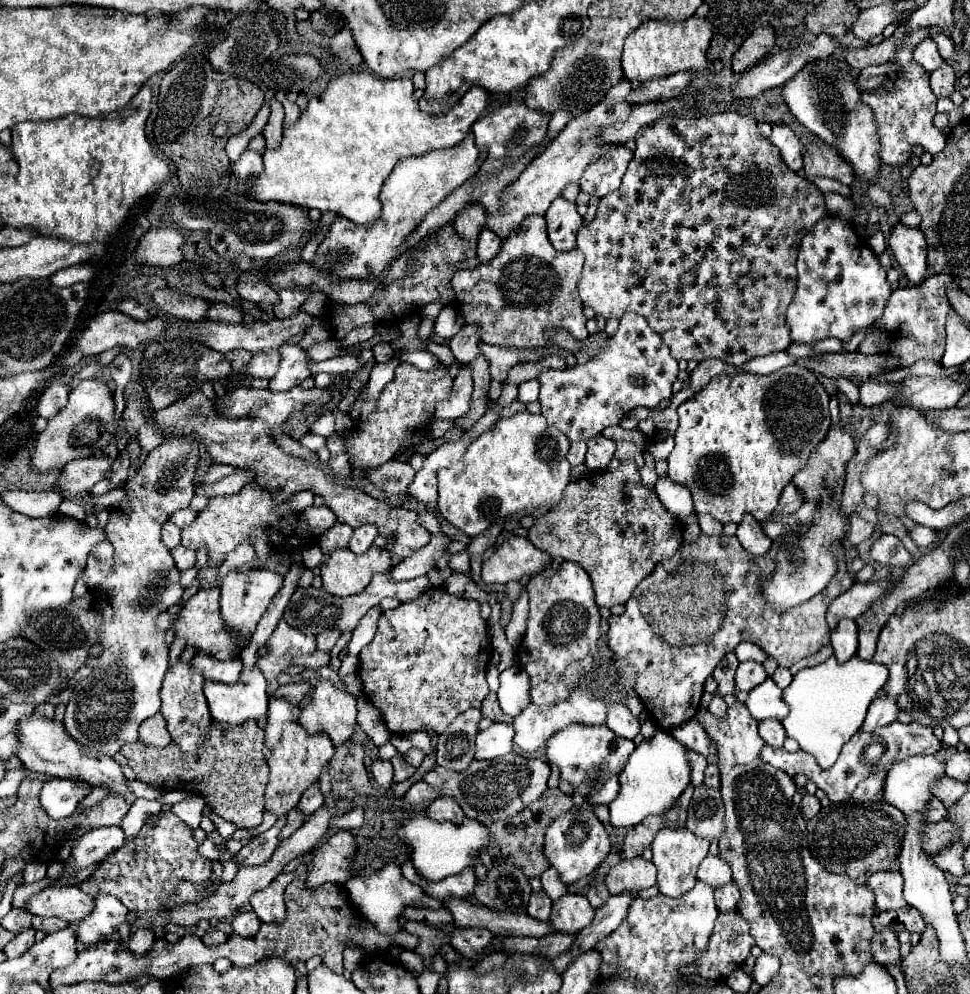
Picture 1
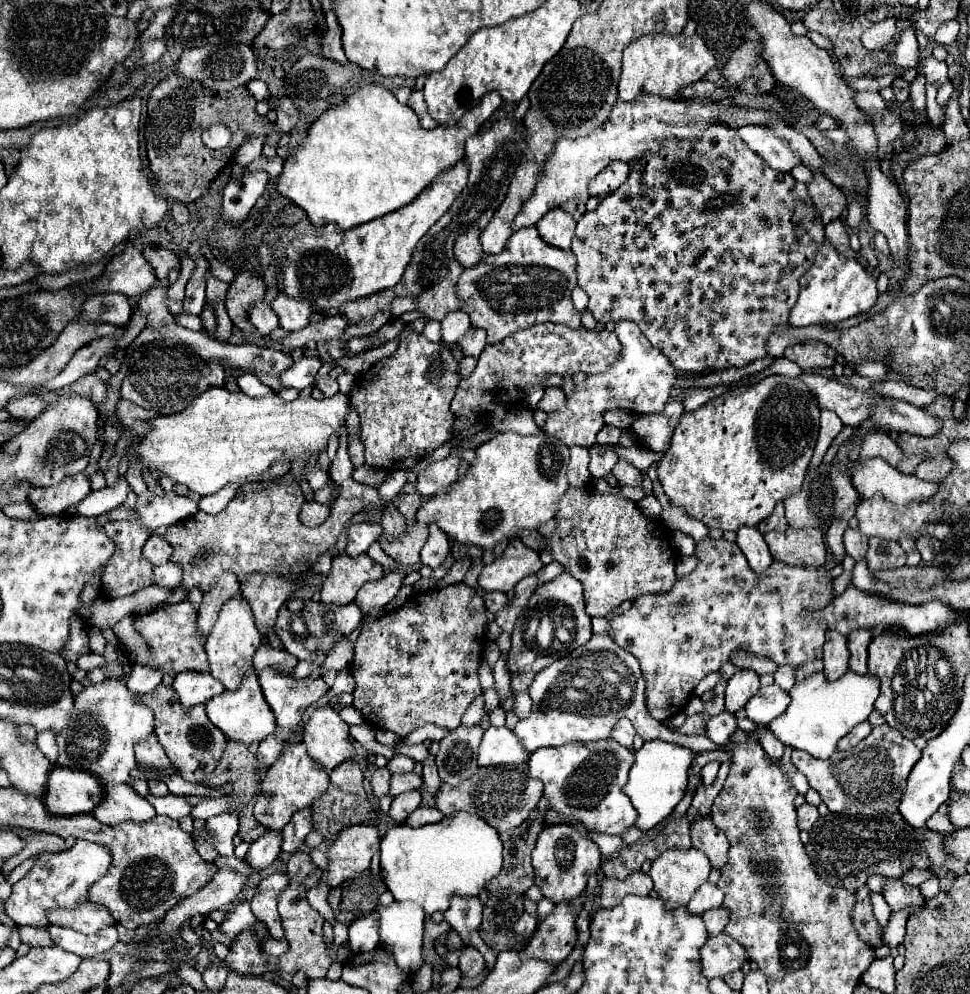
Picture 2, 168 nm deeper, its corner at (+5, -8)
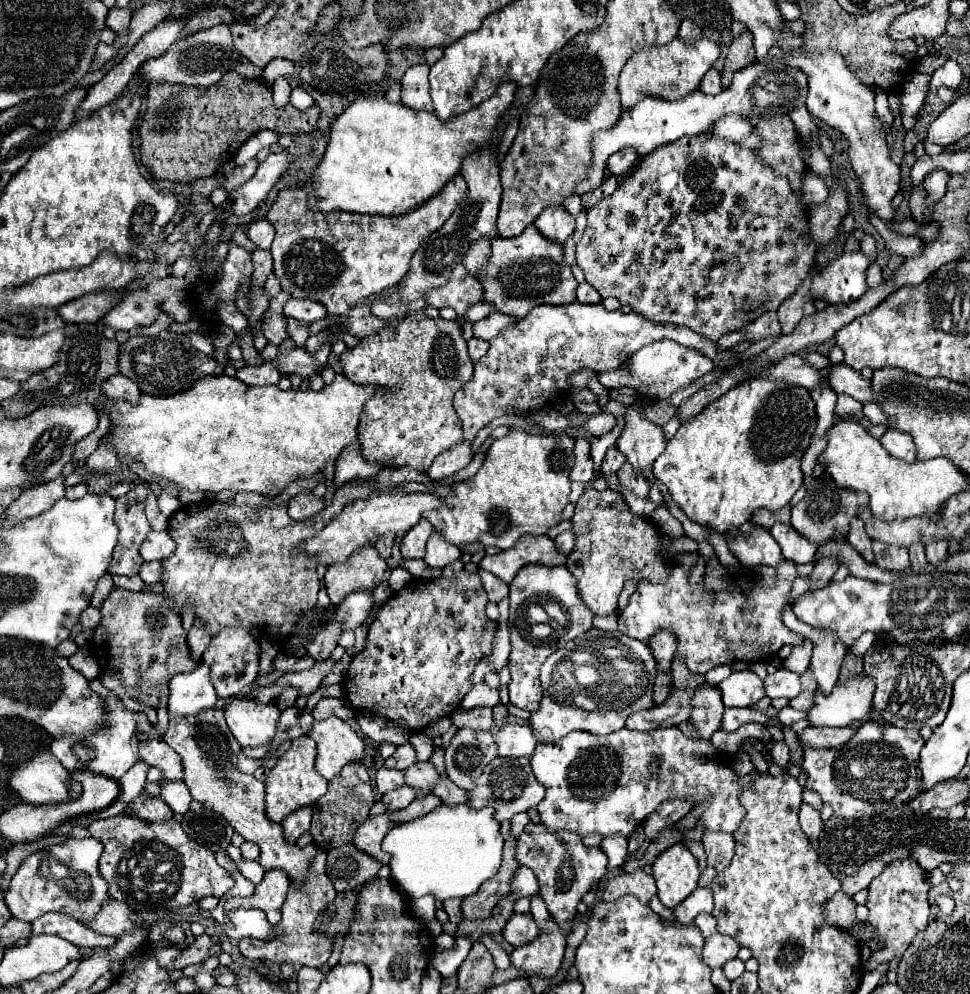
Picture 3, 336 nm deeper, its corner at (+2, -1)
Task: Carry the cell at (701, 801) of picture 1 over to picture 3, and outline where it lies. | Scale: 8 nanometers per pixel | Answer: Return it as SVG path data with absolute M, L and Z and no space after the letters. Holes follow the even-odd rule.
M706 832L702 836L704 852L708 858L708 866L714 866L716 870L724 870L732 856L734 856L734 836L732 834L718 834L718 832Z

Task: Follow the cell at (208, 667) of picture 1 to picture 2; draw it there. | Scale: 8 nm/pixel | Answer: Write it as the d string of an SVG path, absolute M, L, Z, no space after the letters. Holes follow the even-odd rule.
M183 671L175 677L173 689L179 695L181 707L189 709L199 703L207 703L211 697L225 691L223 683L217 681L211 673L195 673L195 671Z

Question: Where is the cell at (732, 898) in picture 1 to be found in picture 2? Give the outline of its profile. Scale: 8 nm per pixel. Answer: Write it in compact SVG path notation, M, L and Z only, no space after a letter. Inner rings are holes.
M717 907L713 911L705 911L705 915L701 915L701 919L703 919L709 935L719 935L719 933L723 933L723 929L729 921L729 913L723 907Z

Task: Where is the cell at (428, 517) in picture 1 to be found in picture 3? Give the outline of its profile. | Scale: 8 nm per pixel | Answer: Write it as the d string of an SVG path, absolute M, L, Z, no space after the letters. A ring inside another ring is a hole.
M434 530L428 544L426 544L424 562L430 568L444 568L444 566L448 566L450 562L454 562L458 558L460 558L460 550L454 544L450 544L448 540L444 540L444 536L440 532Z

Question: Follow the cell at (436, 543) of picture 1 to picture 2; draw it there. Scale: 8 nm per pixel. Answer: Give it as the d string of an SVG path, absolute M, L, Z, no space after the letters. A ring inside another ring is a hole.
M391 571L379 581L365 583L365 587L361 587L361 591L355 597L355 603L361 607L361 613L369 615L371 609L385 607L397 595L403 577L405 575L401 571Z

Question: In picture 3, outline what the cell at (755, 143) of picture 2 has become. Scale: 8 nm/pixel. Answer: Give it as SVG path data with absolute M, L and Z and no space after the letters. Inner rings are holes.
M728 114L728 116L720 118L712 126L710 132L714 132L720 138L732 140L732 142L744 146L744 148L752 148L752 150L760 148L760 136L756 136L754 126L746 118L742 118L738 114Z

